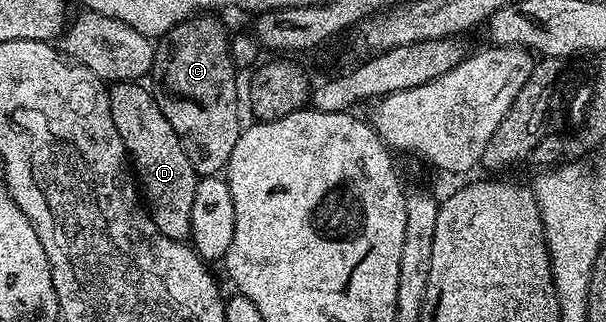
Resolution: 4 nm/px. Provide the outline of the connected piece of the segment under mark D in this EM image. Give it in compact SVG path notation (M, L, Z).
M136 81L113 83L108 87L110 101L110 117L114 117L114 129L118 129L118 137L122 137L122 145L128 150L130 166L138 180L146 210L151 215L158 233L171 239L187 240L192 234L190 227L190 209L194 209L194 193L198 176L194 165L190 165L190 157L186 157L186 149L182 149L182 141L178 133L174 133L174 125L166 121L162 109L158 109L158 101L152 96L147 86Z

